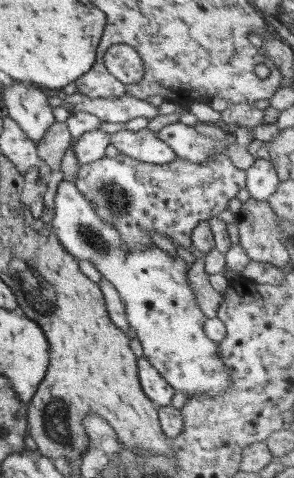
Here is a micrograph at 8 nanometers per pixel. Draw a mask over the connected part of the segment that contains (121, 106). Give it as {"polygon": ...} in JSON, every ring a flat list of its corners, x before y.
{"polygon":[[76,92,67,95,65,104,62,103,62,105,71,114,85,111,110,123,127,123,136,117,147,117,150,121,159,115,157,107,150,105,147,100,141,100,128,94,122,94,117,98,91,98]]}

